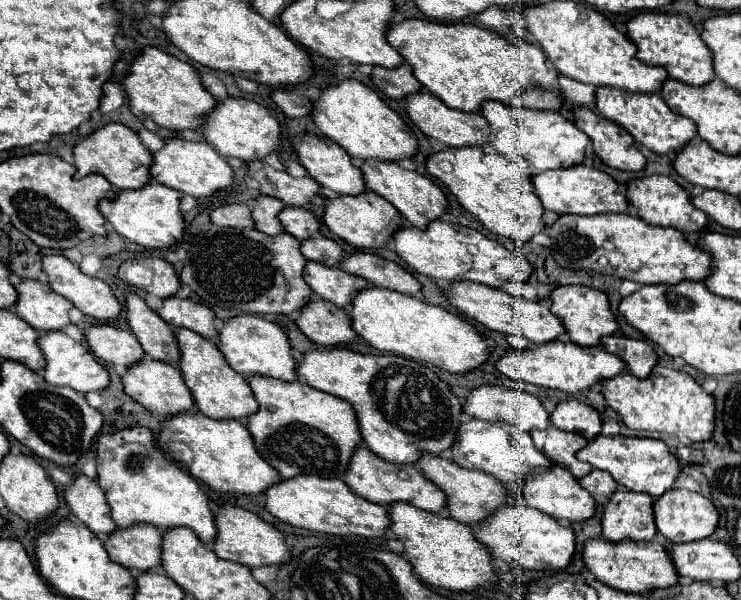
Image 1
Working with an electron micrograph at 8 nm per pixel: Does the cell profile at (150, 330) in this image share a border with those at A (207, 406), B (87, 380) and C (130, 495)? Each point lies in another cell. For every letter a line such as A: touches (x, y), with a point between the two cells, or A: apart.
A: touches (177, 345)
B: apart
C: apart

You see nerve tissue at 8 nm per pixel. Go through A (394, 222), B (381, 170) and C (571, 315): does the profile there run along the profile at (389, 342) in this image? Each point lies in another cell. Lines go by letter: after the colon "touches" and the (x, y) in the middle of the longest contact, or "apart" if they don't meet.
A: apart
B: apart
C: apart

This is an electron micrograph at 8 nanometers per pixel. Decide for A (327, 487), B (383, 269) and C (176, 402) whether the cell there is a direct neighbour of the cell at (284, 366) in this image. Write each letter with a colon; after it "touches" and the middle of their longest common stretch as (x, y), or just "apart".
A: apart
B: apart
C: apart

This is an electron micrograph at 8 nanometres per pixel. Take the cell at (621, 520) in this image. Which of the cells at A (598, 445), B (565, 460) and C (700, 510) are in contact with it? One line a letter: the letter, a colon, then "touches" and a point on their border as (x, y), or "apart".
A: touches (636, 490)
B: apart
C: touches (654, 518)

